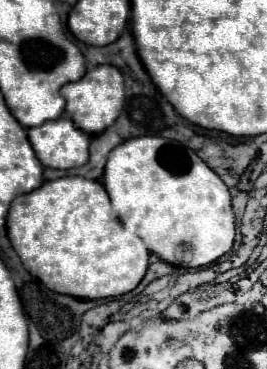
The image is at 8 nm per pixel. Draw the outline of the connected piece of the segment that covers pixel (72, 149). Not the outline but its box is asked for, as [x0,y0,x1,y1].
[29,118,91,168]

